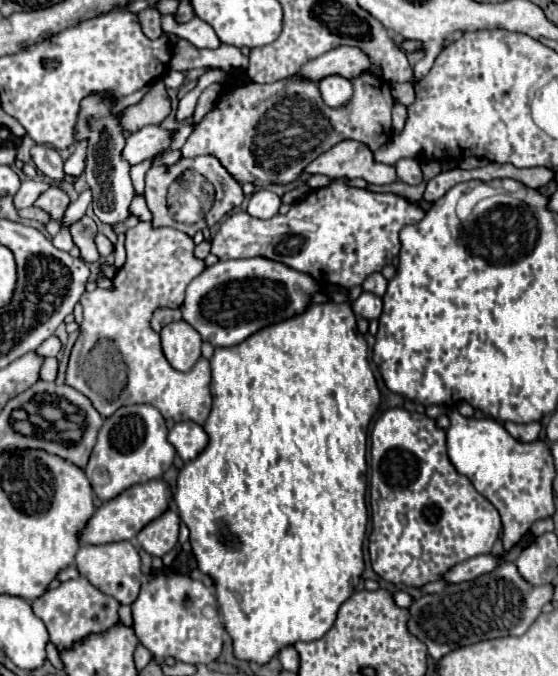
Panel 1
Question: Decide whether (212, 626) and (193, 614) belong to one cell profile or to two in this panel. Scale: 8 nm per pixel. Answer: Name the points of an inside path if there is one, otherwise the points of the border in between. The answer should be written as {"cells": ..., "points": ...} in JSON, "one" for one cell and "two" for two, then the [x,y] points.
{"cells":"one","points":[[202,619]]}

